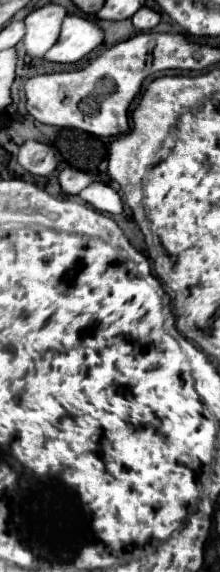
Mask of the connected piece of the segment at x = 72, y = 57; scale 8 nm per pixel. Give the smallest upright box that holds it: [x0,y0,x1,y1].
[43,16,103,62]

